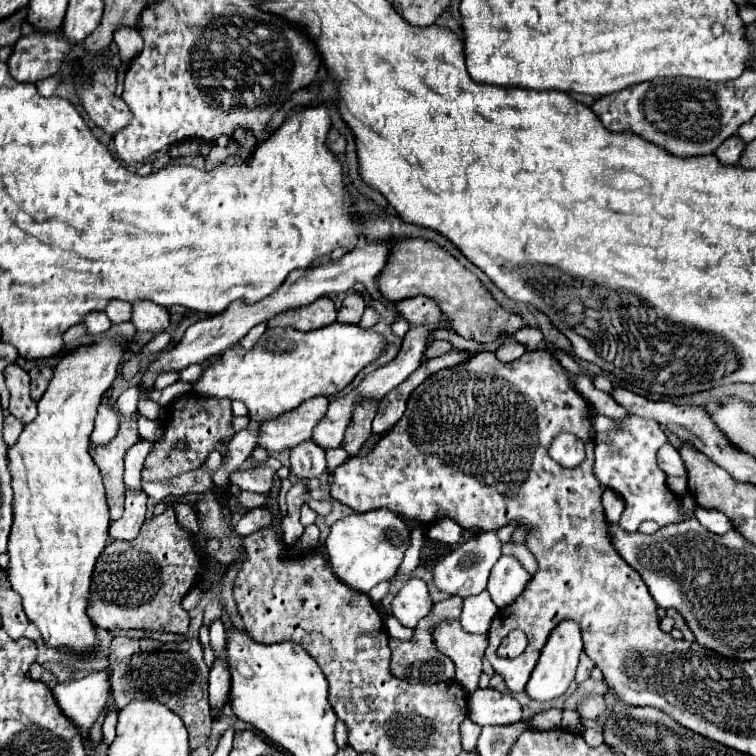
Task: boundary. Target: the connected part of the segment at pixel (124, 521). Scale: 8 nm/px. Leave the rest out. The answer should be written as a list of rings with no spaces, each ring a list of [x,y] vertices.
[[[126,486],[126,508],[122,518],[110,522],[110,538],[132,540],[138,536],[146,516],[146,500],[148,496],[144,490],[130,490]]]

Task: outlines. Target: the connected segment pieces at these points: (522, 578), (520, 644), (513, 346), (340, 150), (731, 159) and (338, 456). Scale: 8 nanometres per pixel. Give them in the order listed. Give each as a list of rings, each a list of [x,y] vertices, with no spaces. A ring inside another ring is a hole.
[[[502,556],[492,568],[488,592],[494,600],[494,604],[502,610],[520,596],[520,592],[528,584],[528,580],[530,580],[530,576],[516,556]]]
[[[512,630],[500,644],[498,656],[502,658],[516,658],[524,652],[526,648],[526,634],[522,630]]]
[[[508,340],[508,342],[502,342],[498,348],[496,348],[496,358],[500,362],[514,362],[518,360],[526,350],[516,342],[516,340]]]
[[[330,130],[328,138],[326,138],[326,146],[328,146],[328,150],[332,150],[332,154],[340,156],[340,154],[344,154],[346,142],[344,142],[344,138],[336,130]]]
[[[732,136],[732,138],[728,138],[724,144],[718,146],[716,158],[718,158],[718,162],[722,162],[722,164],[726,164],[726,166],[732,166],[732,164],[736,164],[736,162],[740,160],[744,148],[746,148],[746,144],[740,142],[740,138]]]
[[[338,446],[338,448],[328,448],[326,450],[326,460],[328,460],[328,470],[332,472],[336,466],[340,466],[344,460],[348,458],[348,454],[346,454],[346,450],[342,448],[342,446]]]

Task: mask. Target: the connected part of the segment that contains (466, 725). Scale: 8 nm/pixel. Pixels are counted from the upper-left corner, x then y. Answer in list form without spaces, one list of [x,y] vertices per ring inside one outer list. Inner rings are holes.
[[[464,718],[460,724],[460,736],[462,736],[462,750],[464,752],[474,752],[476,750],[476,738],[480,736],[480,726],[476,726],[470,718]]]

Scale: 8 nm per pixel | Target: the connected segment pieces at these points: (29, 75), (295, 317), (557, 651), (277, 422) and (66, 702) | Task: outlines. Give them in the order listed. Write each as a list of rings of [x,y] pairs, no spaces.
[[[32,32],[22,36],[8,58],[10,76],[16,82],[38,82],[52,76],[74,46],[56,32]]]
[[[320,298],[308,306],[302,306],[300,310],[286,310],[284,314],[278,314],[268,322],[268,328],[274,326],[292,326],[296,330],[308,332],[308,330],[318,330],[336,320],[336,306],[330,298]]]
[[[564,620],[556,626],[556,630],[550,634],[544,650],[542,650],[542,656],[526,684],[526,694],[532,698],[532,700],[540,700],[540,702],[550,702],[558,696],[562,696],[570,682],[574,680],[574,672],[576,672],[576,666],[578,666],[578,656],[582,652],[582,636],[580,636],[580,628],[576,622],[572,620]]]
[[[314,398],[312,402],[300,404],[296,410],[268,418],[260,426],[258,446],[272,452],[282,452],[294,448],[298,442],[304,442],[312,436],[312,428],[328,410],[326,398]]]
[[[104,668],[100,672],[90,672],[80,680],[56,684],[52,690],[62,712],[66,712],[78,726],[84,726],[88,732],[110,698],[108,676],[110,672]]]

